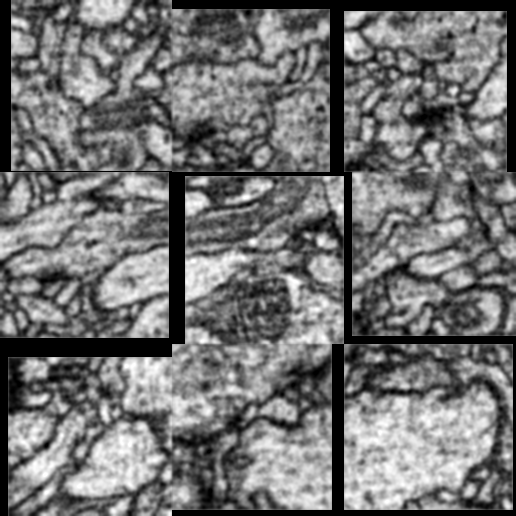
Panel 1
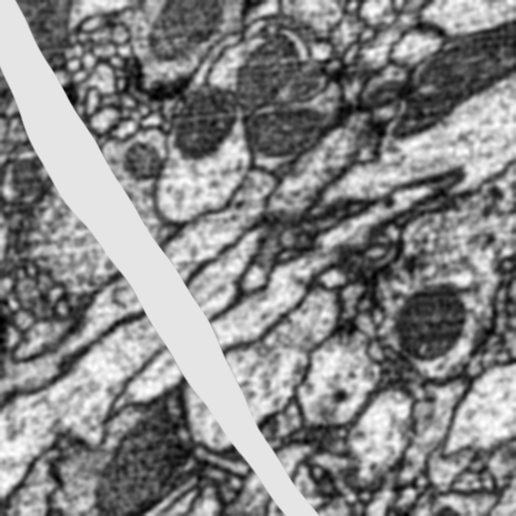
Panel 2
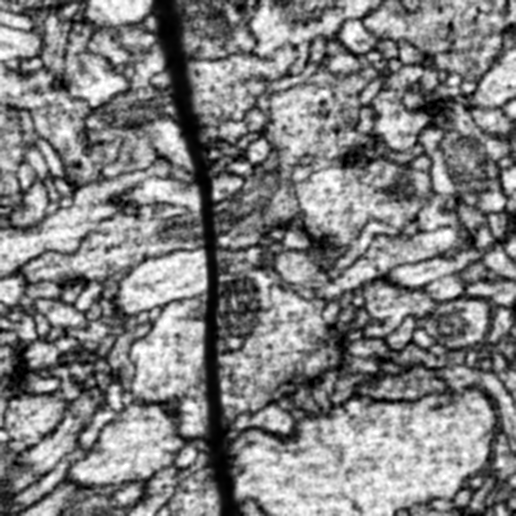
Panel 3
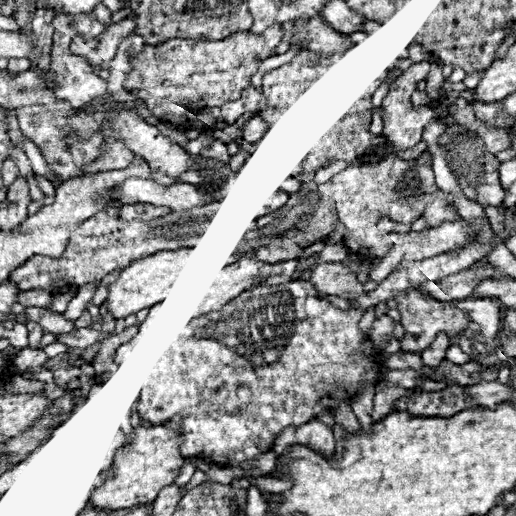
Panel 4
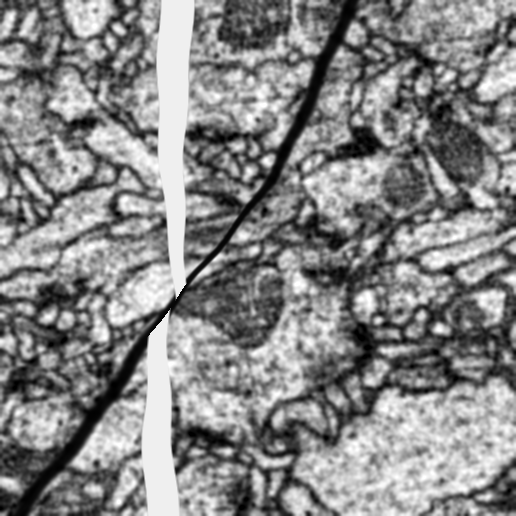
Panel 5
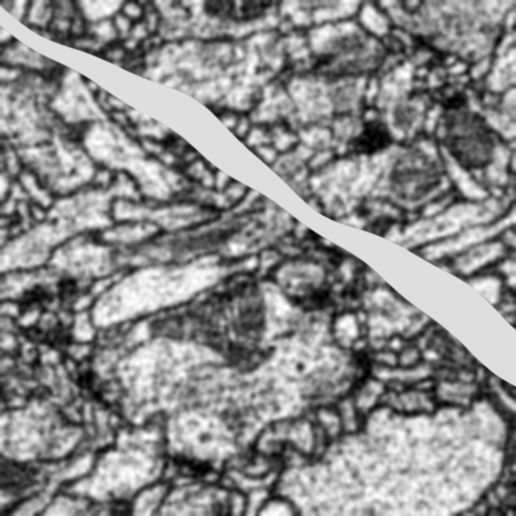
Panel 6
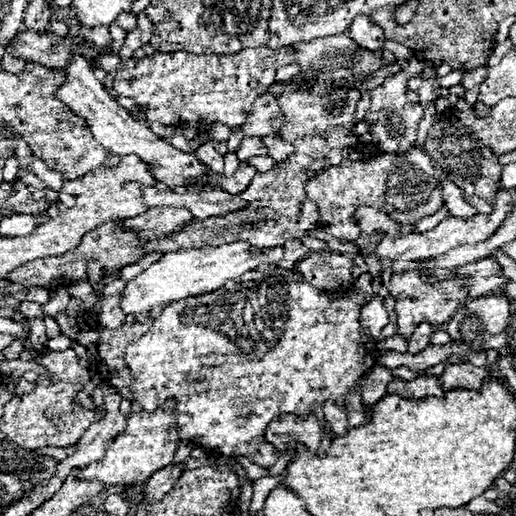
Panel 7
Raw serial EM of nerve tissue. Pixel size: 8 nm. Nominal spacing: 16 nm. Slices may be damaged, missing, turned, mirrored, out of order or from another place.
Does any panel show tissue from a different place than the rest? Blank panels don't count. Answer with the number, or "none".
2

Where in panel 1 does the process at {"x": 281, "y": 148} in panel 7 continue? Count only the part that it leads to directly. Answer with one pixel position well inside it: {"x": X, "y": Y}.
{"x": 261, "y": 156}

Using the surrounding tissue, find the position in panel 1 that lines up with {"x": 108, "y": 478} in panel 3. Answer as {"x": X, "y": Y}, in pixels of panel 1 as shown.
{"x": 99, "y": 492}

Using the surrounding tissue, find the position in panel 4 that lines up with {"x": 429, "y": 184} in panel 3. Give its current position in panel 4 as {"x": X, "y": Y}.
{"x": 432, "y": 179}

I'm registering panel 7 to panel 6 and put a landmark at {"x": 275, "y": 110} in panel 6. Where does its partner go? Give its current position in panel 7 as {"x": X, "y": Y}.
{"x": 267, "y": 122}

